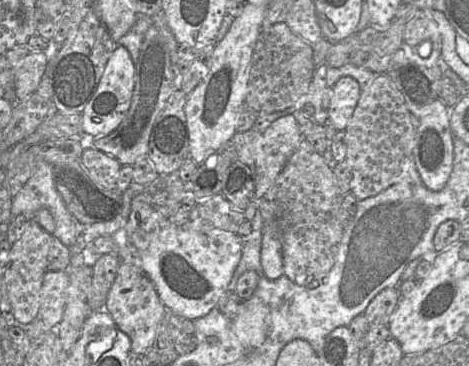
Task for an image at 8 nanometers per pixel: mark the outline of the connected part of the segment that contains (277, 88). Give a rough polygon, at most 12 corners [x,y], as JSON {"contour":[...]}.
{"contour":[[285,22],[262,28],[245,104],[283,111],[307,92],[312,45]]}

